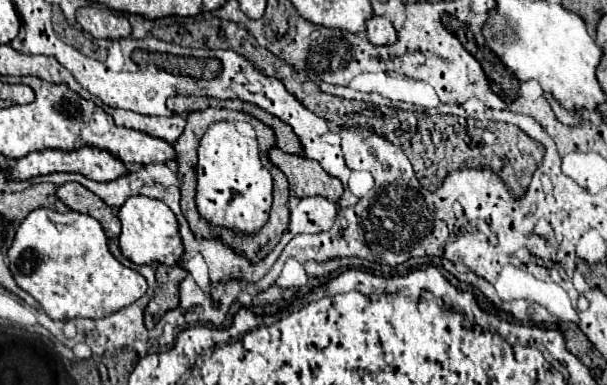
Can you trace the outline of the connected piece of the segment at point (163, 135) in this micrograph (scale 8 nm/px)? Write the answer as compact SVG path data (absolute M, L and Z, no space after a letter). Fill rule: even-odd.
M101 105L101 107L115 119L117 125L143 131L151 137L159 137L159 139L165 139L169 143L175 143L185 129L185 115L149 117L149 115L133 113L133 111L127 111L127 109L113 109L113 107L107 107L107 105Z

